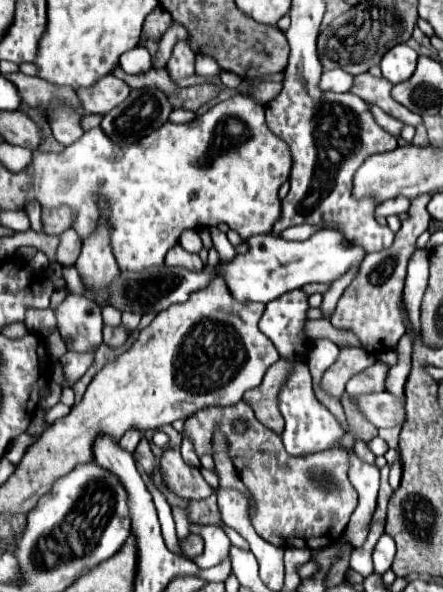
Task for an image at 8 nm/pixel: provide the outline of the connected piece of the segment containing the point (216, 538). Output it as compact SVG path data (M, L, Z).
M190 523L190 533L202 535L202 539L206 541L206 549L204 553L198 557L198 567L206 569L206 567L214 567L218 561L222 561L232 543L228 539L228 535L224 533L224 529L216 529L210 525L198 525L198 523Z

